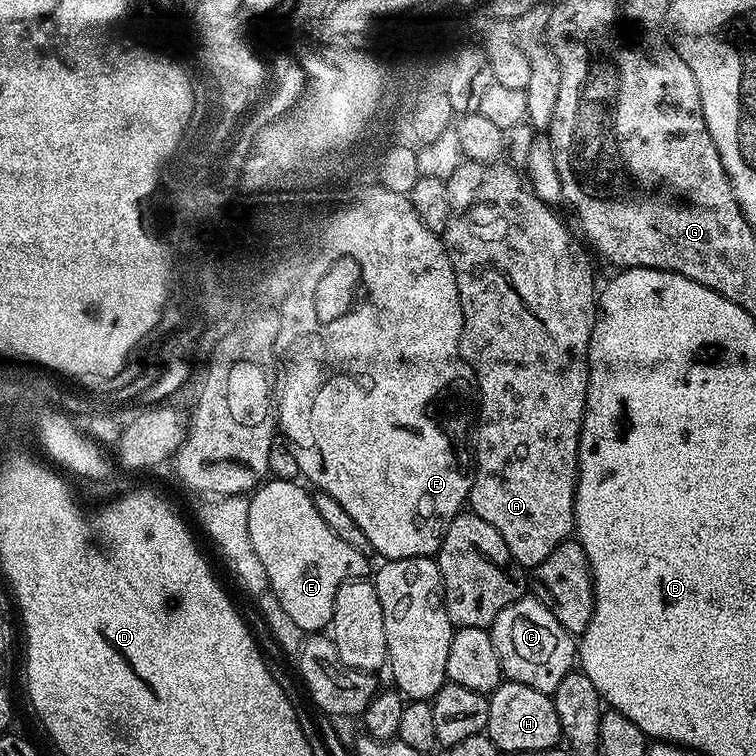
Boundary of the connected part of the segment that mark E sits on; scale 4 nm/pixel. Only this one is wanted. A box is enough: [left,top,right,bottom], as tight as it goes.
[248,479,369,634]

